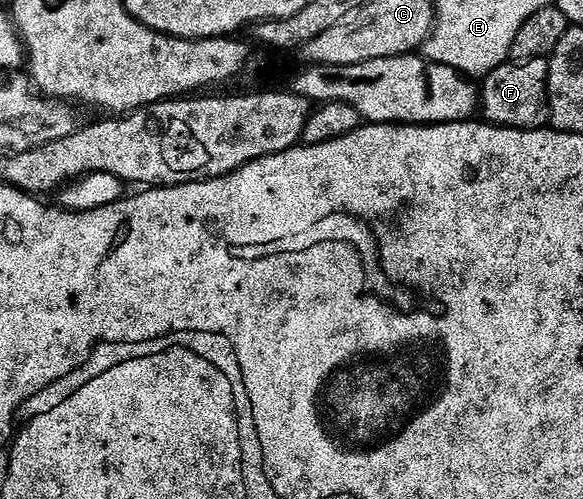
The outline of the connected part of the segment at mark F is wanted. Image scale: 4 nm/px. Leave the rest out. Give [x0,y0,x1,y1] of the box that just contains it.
[480,59,549,132]

